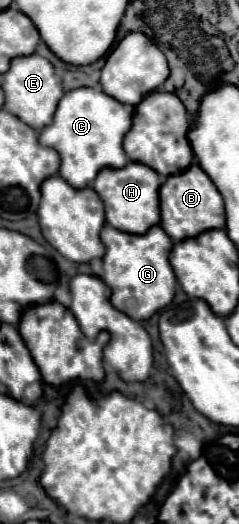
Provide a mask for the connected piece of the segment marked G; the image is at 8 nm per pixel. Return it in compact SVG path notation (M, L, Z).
M106 224L102 230L102 242L106 246L106 256L102 258L102 280L110 286L110 300L120 312L124 312L136 322L142 322L150 320L158 310L166 308L174 300L176 274L172 272L168 260L174 242L160 226L152 226L146 234L128 234Z

